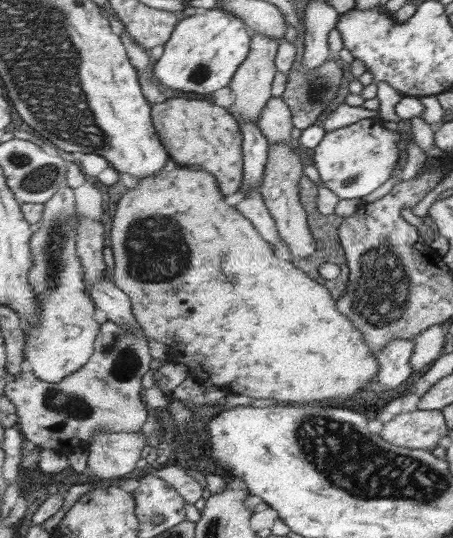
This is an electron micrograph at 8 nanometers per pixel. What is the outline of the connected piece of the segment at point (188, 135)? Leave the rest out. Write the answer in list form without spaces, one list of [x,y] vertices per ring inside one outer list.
[[[184,96],[152,106],[153,123],[161,143],[174,162],[184,168],[204,170],[218,180],[224,196],[240,192],[244,177],[244,133],[237,117],[212,100]]]

